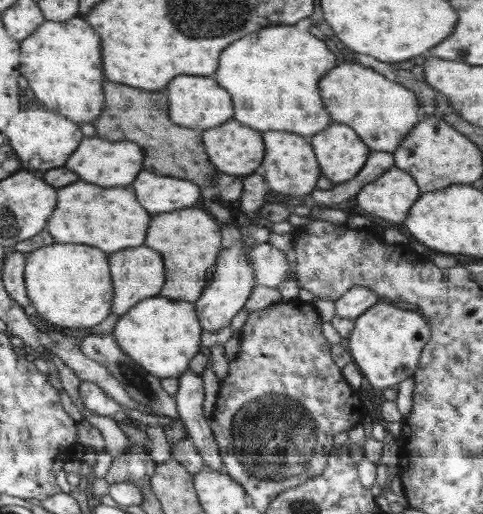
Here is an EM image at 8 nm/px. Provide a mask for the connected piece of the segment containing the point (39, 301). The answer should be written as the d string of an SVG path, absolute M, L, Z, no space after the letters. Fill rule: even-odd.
M57 243L30 253L27 289L38 314L60 327L92 328L102 324L113 313L116 296L110 260L110 254L88 244Z

